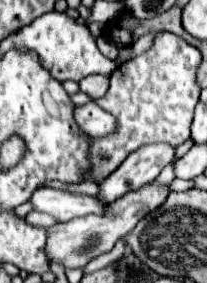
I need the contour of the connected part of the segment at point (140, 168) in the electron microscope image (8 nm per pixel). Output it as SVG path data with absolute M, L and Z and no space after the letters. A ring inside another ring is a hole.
M146 145L130 153L120 169L100 183L100 193L96 195L96 199L102 205L114 203L118 197L124 197L126 193L154 181L172 159L174 149L170 149L170 145Z

